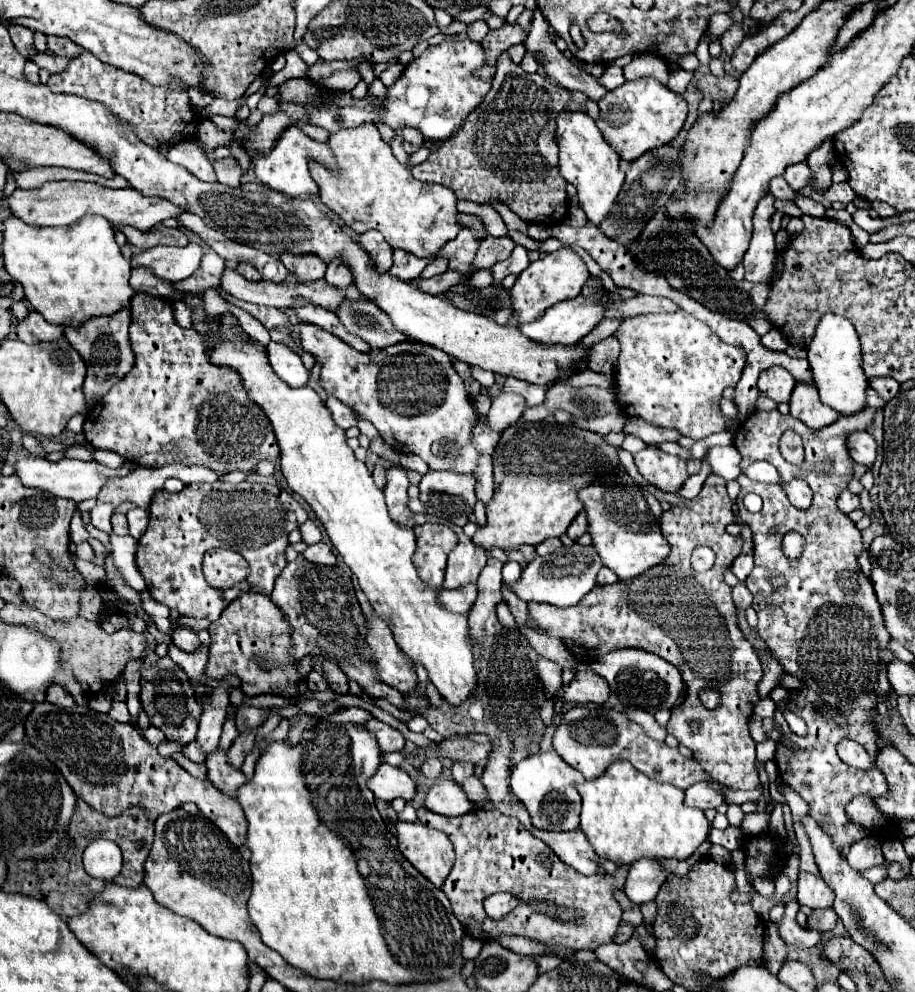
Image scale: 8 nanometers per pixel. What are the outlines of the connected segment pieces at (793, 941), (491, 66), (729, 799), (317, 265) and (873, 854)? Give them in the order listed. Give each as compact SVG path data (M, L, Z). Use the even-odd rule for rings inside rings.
M797 899L786 905L784 917L780 923L774 923L778 927L780 937L788 943L788 945L796 945L796 947L814 947L820 941L820 933L818 931L808 931L802 929L796 923L796 915L800 910L800 904Z
M506 23L500 29L490 29L488 35L482 41L482 49L486 53L486 63L476 71L476 77L480 79L492 79L496 73L496 59L500 51L508 51L516 43L524 43L528 37L528 31L522 29L520 25L510 25Z
M722 787L722 795L724 795L724 801L730 805L742 805L746 801L758 801L762 791L760 789L752 789L752 791L742 791L742 789L730 789L730 787Z
M280 255L280 261L288 267L290 273L298 277L298 281L320 279L328 267L328 263L316 259L316 255Z
M864 837L862 841L856 841L846 859L850 863L852 869L856 871L864 871L868 867L876 867L876 865L882 865L886 859L882 855L881 843L876 837Z

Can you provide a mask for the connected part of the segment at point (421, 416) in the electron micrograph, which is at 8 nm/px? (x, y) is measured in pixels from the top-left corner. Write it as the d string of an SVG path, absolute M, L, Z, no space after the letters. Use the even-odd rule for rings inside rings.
M300 323L300 345L322 365L322 389L352 407L362 419L368 419L394 451L414 453L422 457L430 469L468 471L476 467L480 453L470 445L472 419L476 413L464 389L464 381L444 351L406 341L388 349L358 353L336 335L312 323ZM440 439L456 441L460 445L460 457L434 457L430 445Z

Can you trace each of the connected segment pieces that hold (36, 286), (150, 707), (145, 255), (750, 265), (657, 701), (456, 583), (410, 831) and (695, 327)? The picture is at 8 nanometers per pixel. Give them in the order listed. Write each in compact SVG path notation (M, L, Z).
M8 217L4 223L4 267L22 283L26 299L32 307L44 315L52 325L80 327L84 321L100 315L114 315L130 305L134 289L130 287L130 263L122 257L118 243L114 241L114 229L104 217L80 219L80 223L68 227L30 227L20 219Z
M150 653L144 659L144 671L142 671L142 693L140 701L150 717L152 725L158 727L166 739L178 741L182 745L188 745L194 741L196 731L198 731L198 721L202 715L202 707L198 705L194 691L188 683L188 677L180 665L176 665L170 657L158 657L156 653Z
M188 243L186 247L152 247L132 257L132 269L150 269L156 277L166 281L182 281L190 277L202 259L202 247Z
M764 195L754 211L753 231L750 249L746 251L742 263L745 269L744 279L752 283L768 283L776 263L775 233L772 231L772 215L776 213L774 195Z
M640 649L610 651L598 657L592 663L592 669L610 683L612 693L628 709L642 709L648 713L656 713L660 709L672 709L680 697L680 691L684 689L684 683L680 685L680 671L674 665Z
M454 527L454 533L458 535L458 545L448 557L444 587L446 589L458 589L460 585L476 583L480 571L486 565L486 553L482 549L476 549L472 539L462 531L462 527Z
M396 823L398 829L398 847L402 855L436 887L444 885L452 863L454 863L454 847L450 839L430 829L422 823Z
M678 309L676 313L648 313L624 319L620 329L616 331L616 337L622 345L622 351L614 377L618 401L624 415L642 417L644 421L658 427L676 429L692 439L704 439L712 433L720 433L726 429L718 403L710 401L718 401L726 387L734 387L738 383L746 363L744 351L734 345L726 345L706 323L682 309Z

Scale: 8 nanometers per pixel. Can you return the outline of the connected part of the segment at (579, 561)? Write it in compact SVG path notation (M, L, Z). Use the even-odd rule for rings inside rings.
M574 543L572 547L562 547L560 551L554 551L546 557L536 557L526 565L522 571L522 577L514 585L502 583L502 587L508 587L514 591L522 601L538 601L538 603L550 603L556 607L570 607L576 605L586 593L590 593L596 587L596 573L600 571L602 561L592 545L584 547Z

